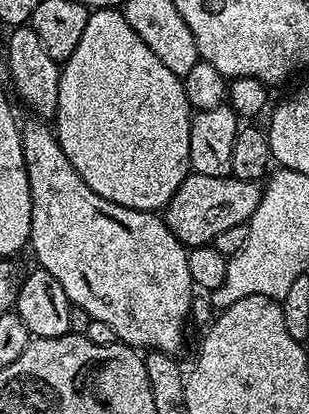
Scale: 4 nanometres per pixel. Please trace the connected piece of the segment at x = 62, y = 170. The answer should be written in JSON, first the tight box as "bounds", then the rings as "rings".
{"bounds":[20,118,192,353],"rings":[[[29,118],[31,119],[27,121],[25,119],[22,122],[20,135],[22,137],[23,156],[25,157],[25,169],[29,177],[29,193],[31,194],[31,237],[29,247],[30,250],[35,250],[35,259],[39,262],[36,264],[42,270],[53,273],[53,277],[57,277],[57,281],[61,281],[61,289],[65,289],[72,305],[85,309],[85,313],[89,313],[92,320],[105,321],[105,325],[109,325],[109,329],[113,329],[118,342],[126,343],[128,347],[146,349],[147,351],[179,353],[179,350],[183,347],[183,330],[189,327],[192,281],[189,273],[189,261],[187,260],[188,248],[183,246],[183,243],[167,228],[166,222],[156,212],[129,209],[125,205],[105,201],[105,197],[93,193],[93,189],[89,189],[89,185],[85,185],[81,173],[77,173],[77,169],[73,169],[69,157],[65,156],[65,151],[60,147],[54,128],[42,118]]]}

